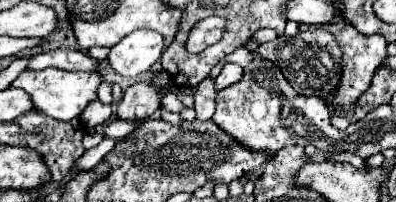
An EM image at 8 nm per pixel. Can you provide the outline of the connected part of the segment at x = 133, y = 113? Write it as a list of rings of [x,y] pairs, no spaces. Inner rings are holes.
[[[150,81],[136,83],[124,91],[124,97],[116,109],[116,119],[140,121],[148,119],[160,105],[156,87]]]

